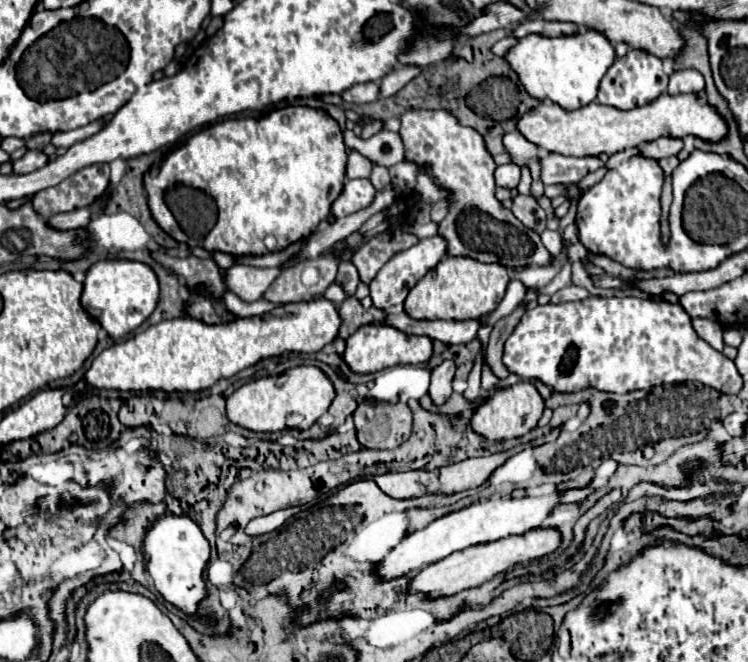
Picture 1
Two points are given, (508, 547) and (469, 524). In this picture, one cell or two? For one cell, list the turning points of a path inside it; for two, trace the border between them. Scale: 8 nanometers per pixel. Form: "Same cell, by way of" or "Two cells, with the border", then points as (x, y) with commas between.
Two cells, with the border (412, 575), (450, 556), (453, 552), (458, 552), (477, 544), (494, 542), (495, 540), (507, 538), (507, 536), (521, 535), (529, 530), (541, 527)

